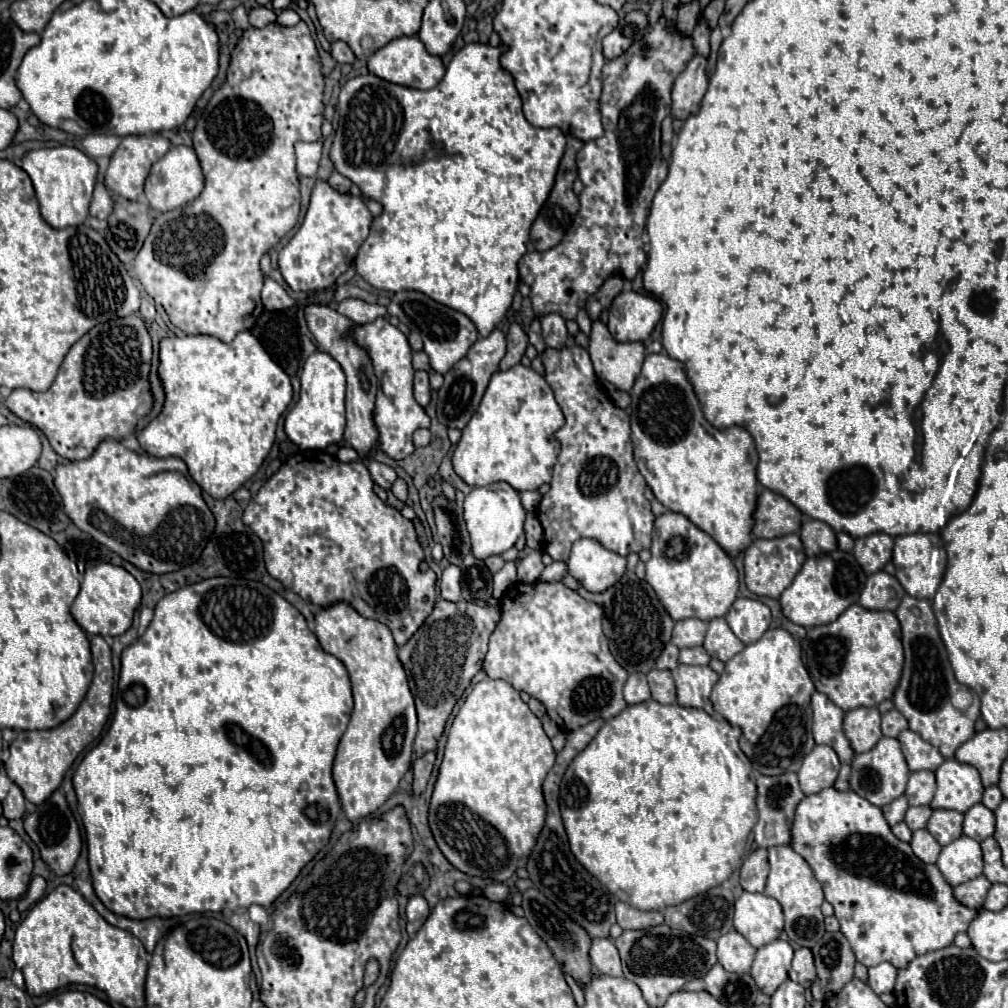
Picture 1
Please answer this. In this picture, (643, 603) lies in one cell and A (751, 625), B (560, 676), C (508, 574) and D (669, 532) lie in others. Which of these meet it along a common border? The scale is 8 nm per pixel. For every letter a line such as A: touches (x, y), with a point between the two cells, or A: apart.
A: apart
B: touches (605, 636)
C: apart
D: touches (659, 599)

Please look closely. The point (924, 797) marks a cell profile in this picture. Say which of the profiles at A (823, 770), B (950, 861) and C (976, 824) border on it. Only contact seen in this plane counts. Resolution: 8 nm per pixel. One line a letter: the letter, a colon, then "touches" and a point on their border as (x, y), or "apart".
A: apart
B: apart
C: apart

